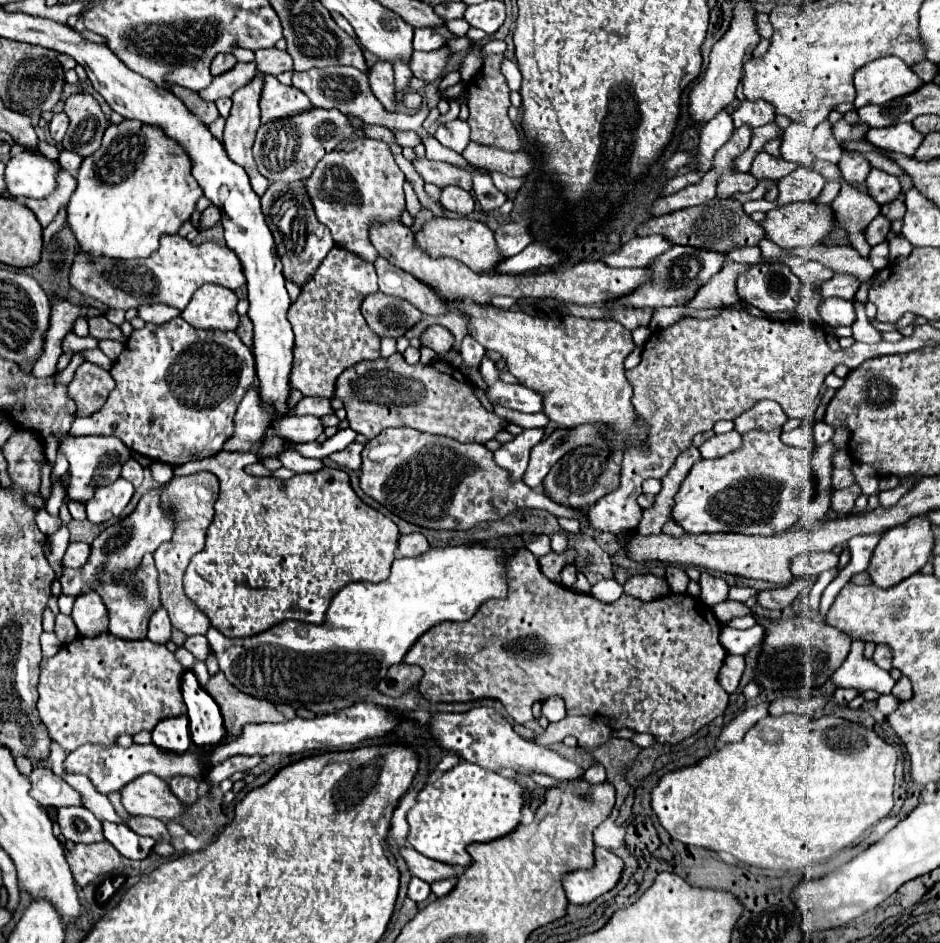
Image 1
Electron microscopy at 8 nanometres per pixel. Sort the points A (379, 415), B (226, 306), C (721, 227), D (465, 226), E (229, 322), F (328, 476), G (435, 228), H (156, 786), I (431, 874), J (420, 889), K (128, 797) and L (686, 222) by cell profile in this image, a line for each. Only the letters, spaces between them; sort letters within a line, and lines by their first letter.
A
B E
C L
D G
F
H K
I
J

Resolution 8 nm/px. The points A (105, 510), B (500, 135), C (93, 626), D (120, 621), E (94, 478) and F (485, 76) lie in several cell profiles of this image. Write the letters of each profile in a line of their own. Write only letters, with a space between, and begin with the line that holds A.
A
B F
C
D
E

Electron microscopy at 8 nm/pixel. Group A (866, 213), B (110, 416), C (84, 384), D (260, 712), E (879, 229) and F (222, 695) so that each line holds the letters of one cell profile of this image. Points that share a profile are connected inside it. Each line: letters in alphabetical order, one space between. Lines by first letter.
A
B
C
D F
E

